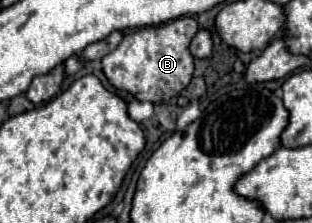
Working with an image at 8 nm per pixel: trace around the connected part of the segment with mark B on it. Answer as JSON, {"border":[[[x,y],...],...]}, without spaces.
{"border":[[[179,17],[165,25],[125,33],[119,47],[103,57],[103,73],[115,89],[127,91],[139,101],[169,101],[177,97],[191,81],[195,59],[189,53],[189,43],[197,29],[199,27],[193,17]]]}

